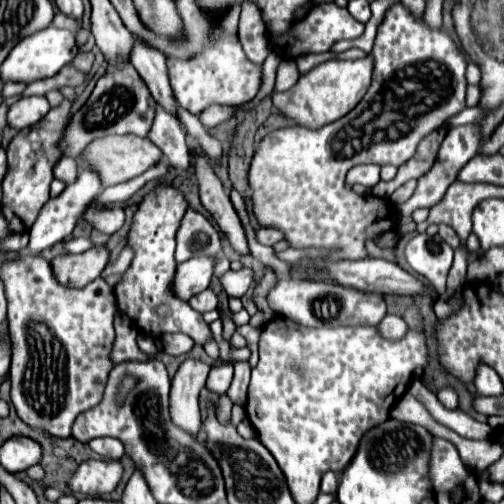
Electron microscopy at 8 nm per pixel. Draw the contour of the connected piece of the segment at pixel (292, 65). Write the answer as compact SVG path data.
M282 60L277 73L274 90L289 90L299 79L300 73L294 60Z

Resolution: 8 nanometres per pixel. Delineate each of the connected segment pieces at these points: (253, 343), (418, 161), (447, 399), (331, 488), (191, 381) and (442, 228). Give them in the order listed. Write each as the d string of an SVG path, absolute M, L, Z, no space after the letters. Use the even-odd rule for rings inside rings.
M248 323L243 326L237 327L236 331L240 332L240 334L242 334L243 337L247 340L247 346L251 351L248 363L250 364L250 367L252 369L254 368L254 366L256 366L259 360L258 342L262 328L254 328Z
M440 128L440 130L432 132L428 138L424 138L424 142L420 142L420 148L416 150L416 156L412 156L412 160L404 162L404 164L398 168L398 174L396 174L394 180L390 180L390 182L384 182L384 180L378 182L378 184L372 188L372 196L382 196L384 192L394 192L394 190L396 190L398 186L402 186L404 182L408 182L408 180L412 180L412 178L424 176L424 174L432 168L432 164L434 164L434 160L436 160L436 152L438 152L438 148L440 148L444 136L446 136L446 130Z
M444 386L440 390L440 402L446 406L446 408L456 408L458 406L458 392L450 386Z
M326 472L322 476L320 492L324 492L324 494L336 494L336 490L338 490L338 478L336 478L336 474L334 472Z
M184 360L172 378L170 390L170 420L188 436L198 436L202 428L198 394L206 384L210 366L200 360Z
M438 224L438 236L442 236L442 240L448 242L452 248L456 248L460 244L456 232L450 226L446 226L446 224Z

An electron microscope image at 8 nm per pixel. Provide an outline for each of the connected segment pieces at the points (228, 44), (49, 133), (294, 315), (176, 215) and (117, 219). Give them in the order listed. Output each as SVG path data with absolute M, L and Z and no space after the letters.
M216 32L212 36L212 46L206 46L188 60L166 58L166 66L174 98L192 114L200 114L210 104L246 104L256 98L262 86L262 66L248 60L238 36L228 36L224 32Z
M64 98L60 106L50 108L50 112L34 126L20 130L10 146L6 148L8 152L8 172L2 180L2 208L4 208L4 218L8 224L8 230L12 234L28 232L30 226L34 224L40 208L48 202L50 198L50 182L54 178L52 166L60 158L60 132L64 130L64 124L70 118L70 100Z
M232 189L230 199L247 231L250 254L262 262L264 266L274 268L274 272L276 272L276 286L266 296L270 310L274 310L276 314L282 314L282 316L286 316L286 318L290 318L294 322L310 326L310 328L344 326L344 324L378 324L386 316L386 304L384 304L380 294L364 294L364 292L358 292L358 290L352 290L352 288L344 288L344 286L338 286L338 284L292 278L288 274L286 264L276 258L274 249L257 241L255 230L250 226L250 219L241 195Z
M158 186L140 202L138 212L134 214L132 228L128 232L128 246L134 248L136 256L130 268L124 272L124 280L116 284L114 296L118 300L118 310L126 314L144 334L160 338L162 334L182 332L188 334L194 342L204 344L210 336L208 324L202 320L202 314L192 310L186 300L180 300L172 288L176 274L176 232L186 208L188 206L184 196L174 186Z
M94 204L88 208L88 214L84 214L84 220L88 220L94 228L98 228L100 232L104 232L104 234L114 234L114 232L118 232L120 228L122 228L122 224L124 224L124 218L126 218L126 214L124 214L124 210L122 208L118 208L118 206L114 206L114 208L104 208L104 210L96 210L94 208Z

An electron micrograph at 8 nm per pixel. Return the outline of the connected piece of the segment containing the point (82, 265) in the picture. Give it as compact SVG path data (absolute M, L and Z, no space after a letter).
M100 244L100 246L92 246L82 254L58 256L52 260L52 268L56 268L56 278L60 280L60 284L80 288L100 278L102 270L108 264L108 256L110 256L108 246Z

